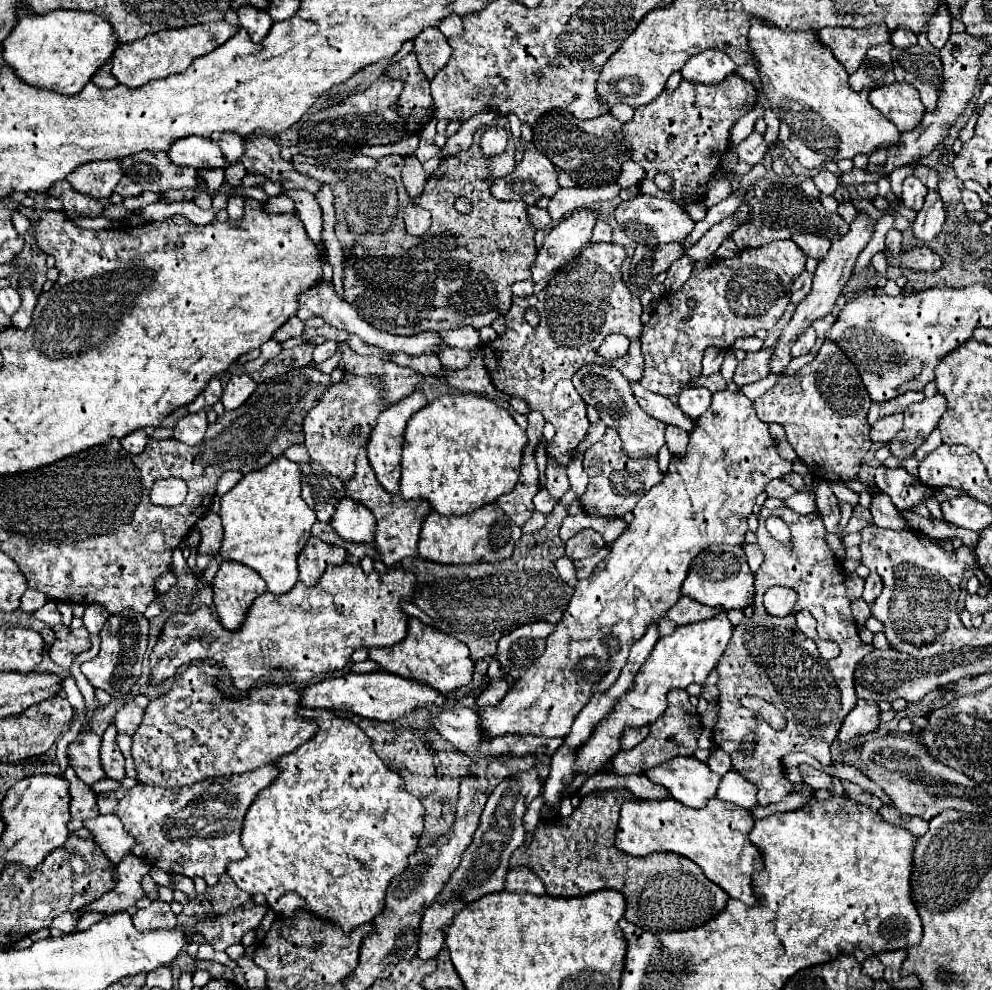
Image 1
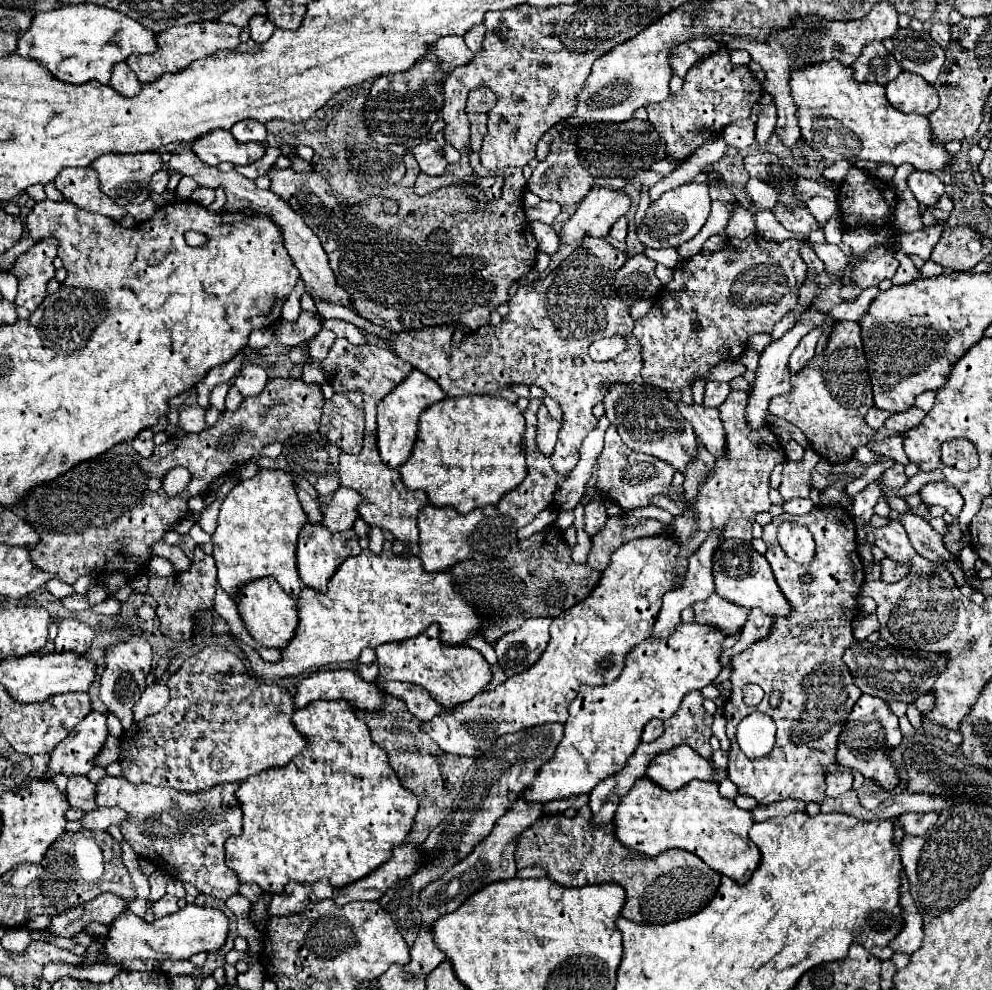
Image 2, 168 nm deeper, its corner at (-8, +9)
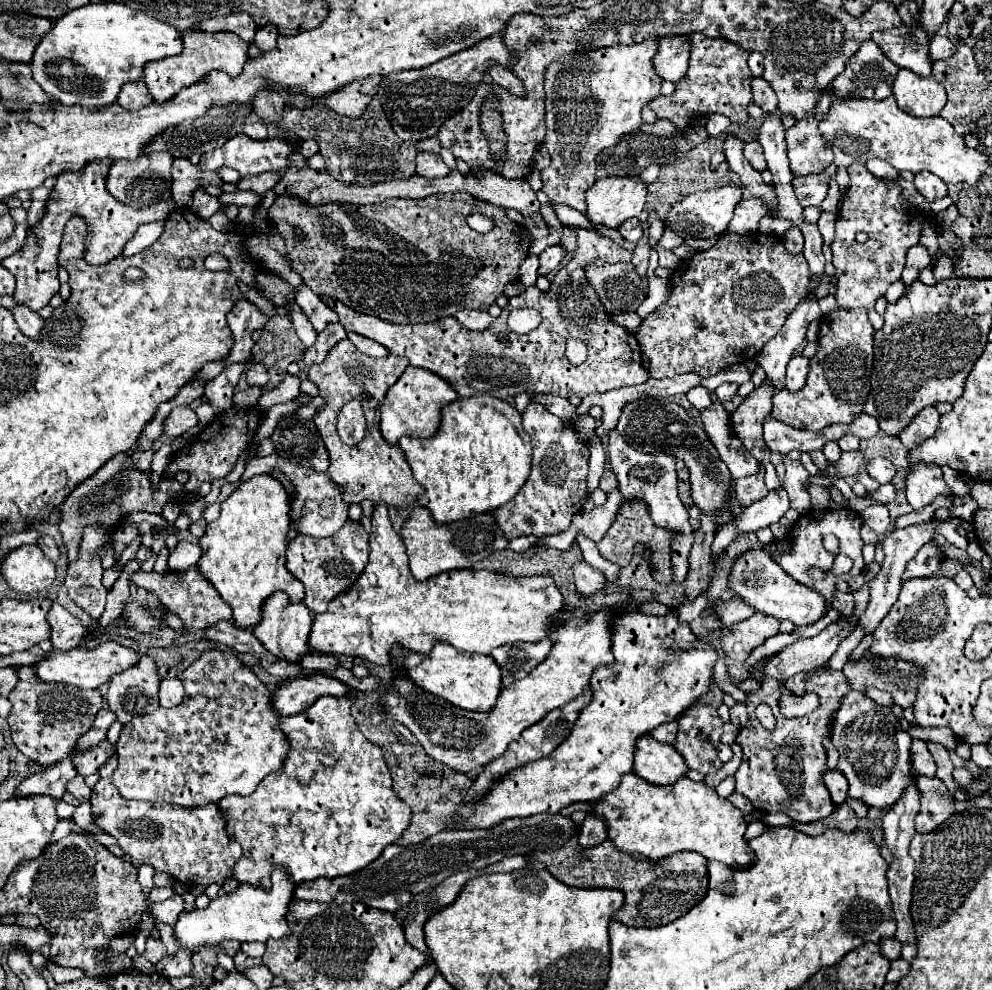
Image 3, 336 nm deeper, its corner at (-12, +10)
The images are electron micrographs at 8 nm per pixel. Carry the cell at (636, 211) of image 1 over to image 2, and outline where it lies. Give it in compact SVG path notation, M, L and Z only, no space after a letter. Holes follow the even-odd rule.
M691 182L691 184L679 186L677 190L665 192L657 202L651 202L641 226L637 228L637 238L649 248L681 246L703 228L709 216L709 210L711 210L709 182Z

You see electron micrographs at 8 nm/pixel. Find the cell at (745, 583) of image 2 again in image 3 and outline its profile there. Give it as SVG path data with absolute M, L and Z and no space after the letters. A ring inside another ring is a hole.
M763 549L761 551L747 551L743 557L735 561L729 587L755 611L761 611L765 615L777 617L777 619L789 619L797 627L801 625L813 625L827 613L825 597L813 591L811 587L797 583L791 575L787 575Z

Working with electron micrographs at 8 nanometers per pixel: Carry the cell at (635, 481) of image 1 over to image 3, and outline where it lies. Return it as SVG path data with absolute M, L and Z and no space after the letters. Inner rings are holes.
M611 431L609 445L609 467L617 473L619 491L625 499L643 499L649 505L649 513L653 515L653 523L663 527L675 535L671 543L671 565L673 565L673 581L683 583L689 571L689 551L693 545L693 529L689 525L689 515L677 497L677 473L675 473L675 457L669 453L639 453L635 451L617 431Z

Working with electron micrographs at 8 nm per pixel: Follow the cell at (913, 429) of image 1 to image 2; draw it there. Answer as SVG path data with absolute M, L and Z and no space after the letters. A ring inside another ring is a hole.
M905 432L903 434L895 434L891 438L885 438L881 444L871 446L871 450L883 454L885 458L893 458L895 462L909 464L909 458L907 458L907 454L903 450L903 442L905 442Z

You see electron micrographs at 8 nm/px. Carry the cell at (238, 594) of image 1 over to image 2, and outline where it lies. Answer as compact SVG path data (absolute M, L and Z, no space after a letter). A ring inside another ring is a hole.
M271 576L251 580L245 586L241 586L239 596L237 596L237 610L239 610L239 616L241 616L247 632L261 646L283 648L283 646L287 646L287 640L291 640L291 636L295 634L297 602L291 596L287 596L287 592L283 592L283 588L279 588L277 580Z

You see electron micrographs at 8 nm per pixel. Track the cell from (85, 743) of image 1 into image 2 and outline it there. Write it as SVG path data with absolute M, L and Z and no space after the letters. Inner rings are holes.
M91 712L69 732L67 740L63 740L63 744L53 750L49 772L45 778L53 778L59 772L63 772L65 776L87 776L89 770L95 766L95 758L101 752L107 736L109 732L105 714Z

